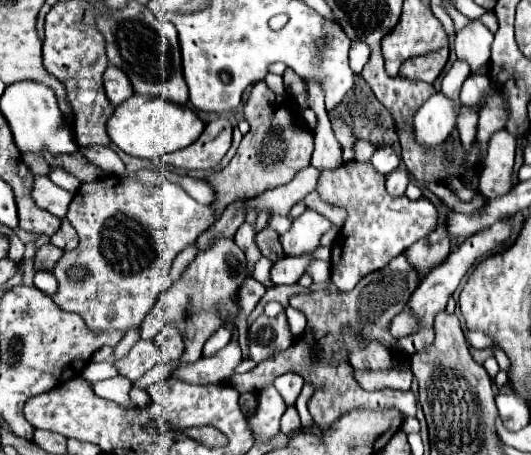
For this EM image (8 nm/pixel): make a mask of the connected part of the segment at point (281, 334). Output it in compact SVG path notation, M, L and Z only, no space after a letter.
M285 313L277 317L259 315L249 327L249 359L261 363L291 347L291 333Z

